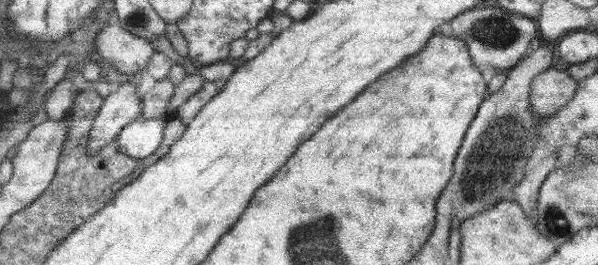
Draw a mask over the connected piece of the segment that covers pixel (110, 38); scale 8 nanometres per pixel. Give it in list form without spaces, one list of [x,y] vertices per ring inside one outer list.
[[[108,24],[96,34],[96,49],[121,73],[140,73],[155,53],[148,39],[136,36],[119,24]]]

